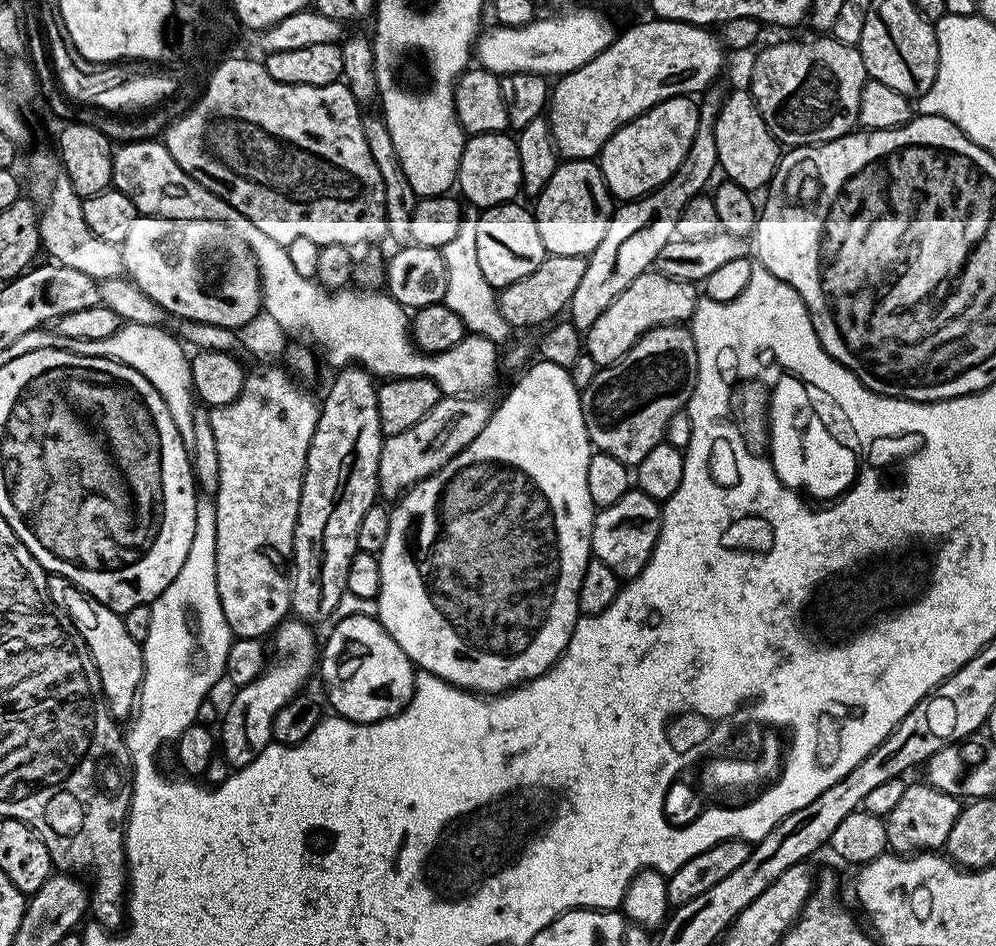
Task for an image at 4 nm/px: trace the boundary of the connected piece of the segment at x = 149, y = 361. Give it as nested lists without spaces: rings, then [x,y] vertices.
[[[123,323],[121,328],[110,338],[98,338],[94,342],[89,340],[71,340],[65,336],[56,336],[55,347],[67,348],[68,351],[79,356],[93,356],[94,358],[106,358],[118,360],[120,363],[138,370],[154,390],[166,402],[166,410],[170,410],[170,418],[174,418],[174,426],[178,426],[178,434],[185,440],[191,441],[194,430],[194,414],[197,405],[194,401],[194,389],[192,387],[192,365],[189,357],[184,357],[185,345],[175,335],[172,336],[160,324],[142,326],[141,324]]]

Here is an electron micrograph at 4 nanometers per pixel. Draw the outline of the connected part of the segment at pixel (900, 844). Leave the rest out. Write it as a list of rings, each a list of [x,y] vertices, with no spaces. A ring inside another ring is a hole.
[[[927,782],[909,783],[905,787],[898,806],[884,817],[888,847],[896,854],[915,854],[943,849],[946,838],[958,818],[962,804],[955,796],[932,788]]]

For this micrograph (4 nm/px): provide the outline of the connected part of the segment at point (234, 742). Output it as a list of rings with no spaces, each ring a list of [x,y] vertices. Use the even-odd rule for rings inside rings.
[[[289,618],[276,629],[271,637],[272,648],[276,657],[254,682],[237,687],[236,697],[228,704],[228,712],[223,713],[222,723],[218,728],[218,744],[222,755],[233,769],[246,768],[250,761],[258,758],[262,750],[273,743],[272,724],[276,720],[278,710],[286,706],[295,696],[305,691],[307,682],[318,668],[318,640],[313,625],[299,619]]]

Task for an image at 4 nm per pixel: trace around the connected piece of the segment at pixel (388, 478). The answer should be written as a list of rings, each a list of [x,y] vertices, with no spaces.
[[[483,395],[444,396],[434,406],[434,410],[410,426],[410,430],[385,436],[378,462],[379,495],[385,501],[395,501],[427,476],[442,470],[442,466],[446,466],[446,462],[450,462],[462,450],[466,450],[466,446],[470,446],[470,442],[482,434],[486,422],[492,417],[493,405],[487,404],[484,399]]]

